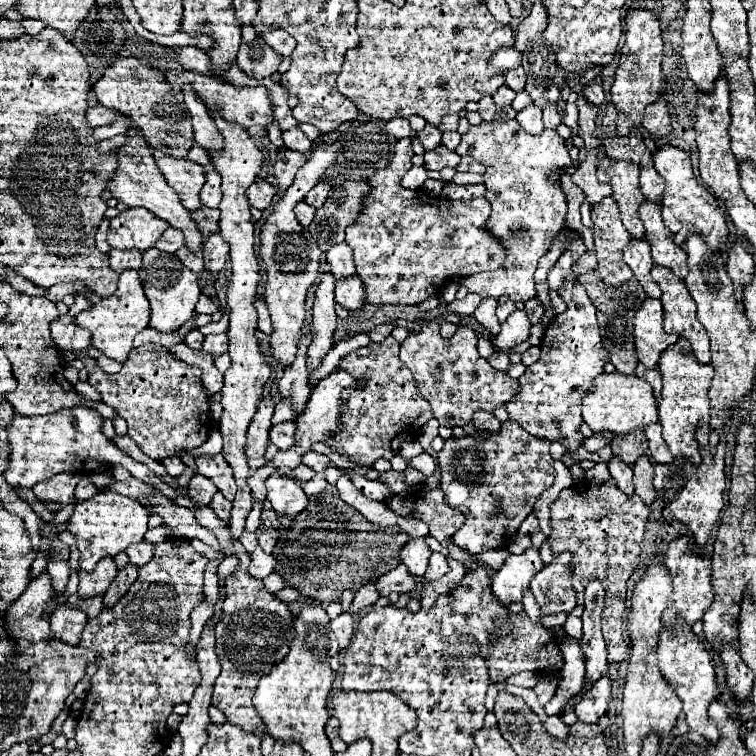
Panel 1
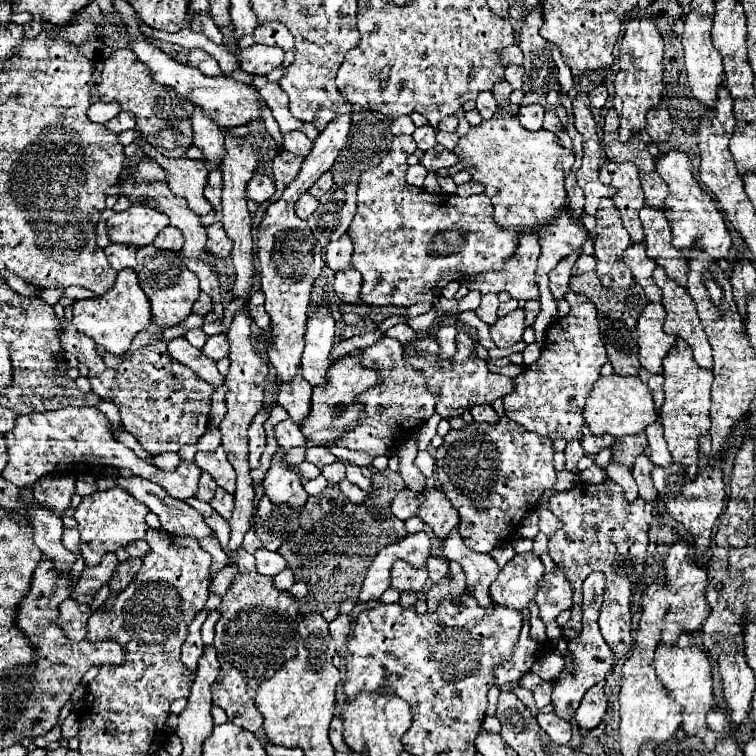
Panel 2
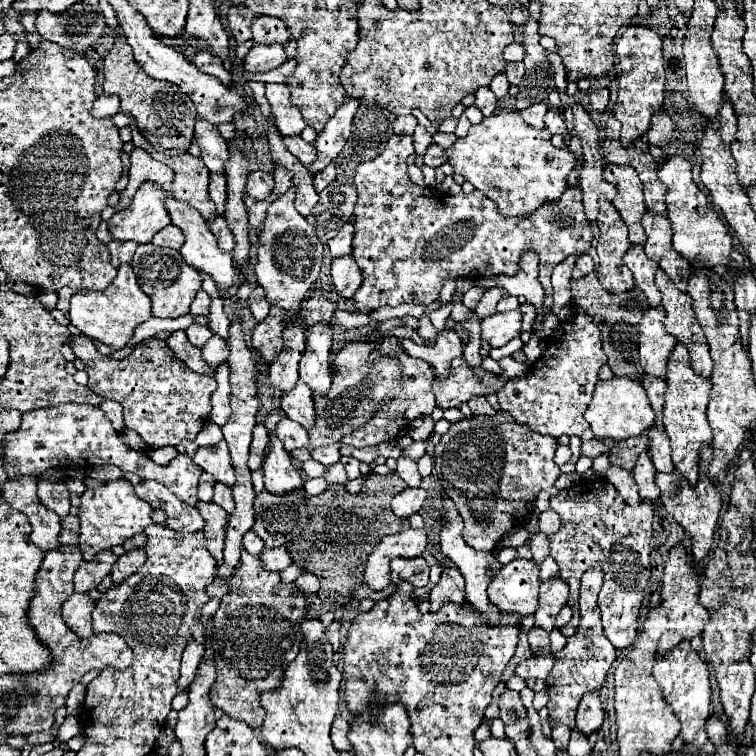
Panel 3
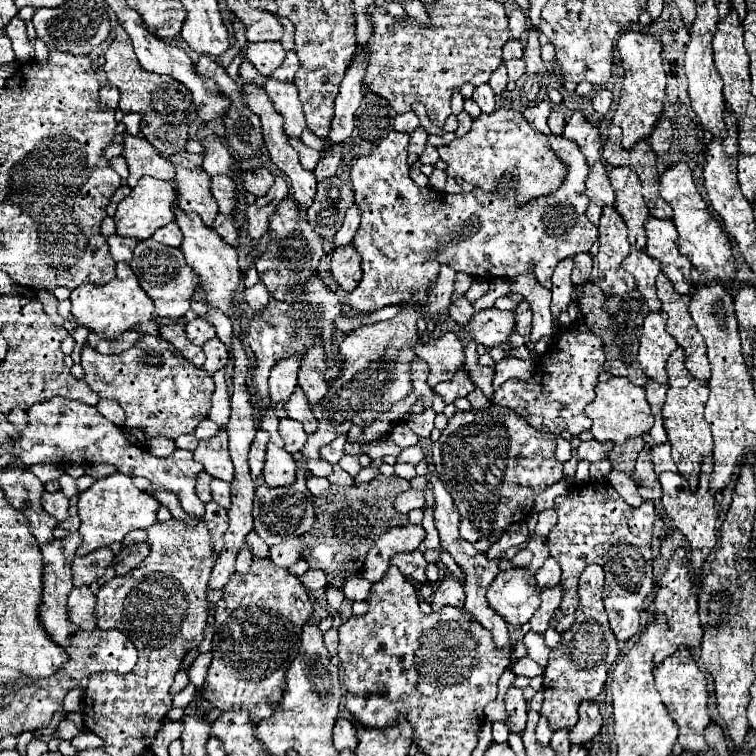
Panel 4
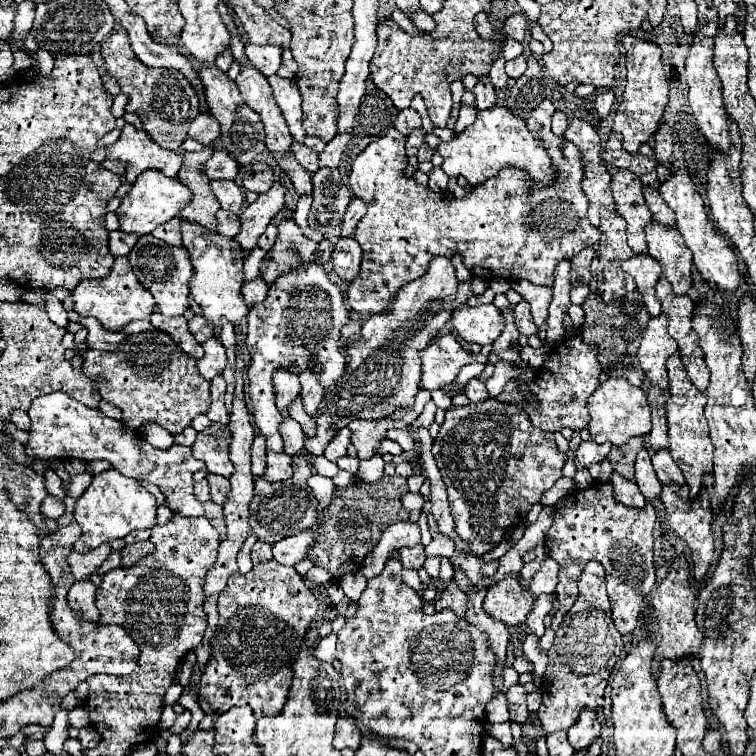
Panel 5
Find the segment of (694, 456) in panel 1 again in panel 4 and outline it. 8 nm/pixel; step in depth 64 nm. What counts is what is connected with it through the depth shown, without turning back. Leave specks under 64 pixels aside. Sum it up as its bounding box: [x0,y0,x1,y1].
[664,346,712,490]

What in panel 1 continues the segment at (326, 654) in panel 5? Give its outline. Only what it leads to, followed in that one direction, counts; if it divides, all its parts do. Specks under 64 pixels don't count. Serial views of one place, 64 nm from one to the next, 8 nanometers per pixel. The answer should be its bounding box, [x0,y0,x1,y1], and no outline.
[330,612,354,648]

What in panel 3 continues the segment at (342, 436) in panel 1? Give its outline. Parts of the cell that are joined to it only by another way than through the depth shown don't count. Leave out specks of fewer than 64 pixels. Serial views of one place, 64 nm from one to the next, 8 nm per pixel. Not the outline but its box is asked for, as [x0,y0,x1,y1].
[340,336,434,448]

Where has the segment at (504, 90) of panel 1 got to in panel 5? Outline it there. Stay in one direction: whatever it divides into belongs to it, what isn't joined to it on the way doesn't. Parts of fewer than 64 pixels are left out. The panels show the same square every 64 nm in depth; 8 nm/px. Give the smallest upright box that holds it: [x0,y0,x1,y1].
[490,58,508,88]

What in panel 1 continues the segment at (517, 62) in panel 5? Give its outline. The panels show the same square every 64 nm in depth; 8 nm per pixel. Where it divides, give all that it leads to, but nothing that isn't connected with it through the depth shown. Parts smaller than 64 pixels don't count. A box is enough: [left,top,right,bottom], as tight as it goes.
[504,66,526,92]

